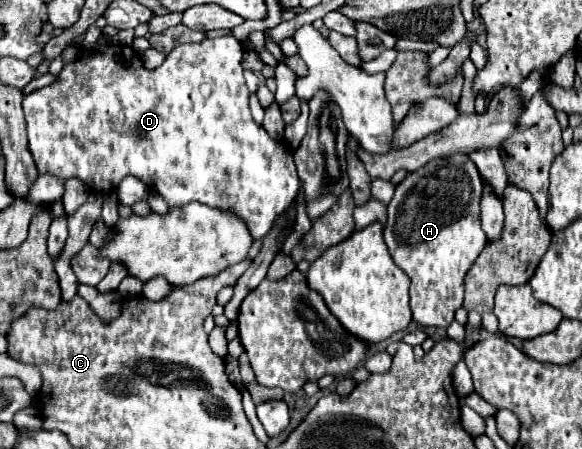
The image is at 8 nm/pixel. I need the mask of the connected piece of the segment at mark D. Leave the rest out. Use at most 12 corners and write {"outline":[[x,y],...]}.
{"outline":[[95,24],[23,98],[39,174],[261,240],[297,196],[251,116],[241,42],[147,70]]}

